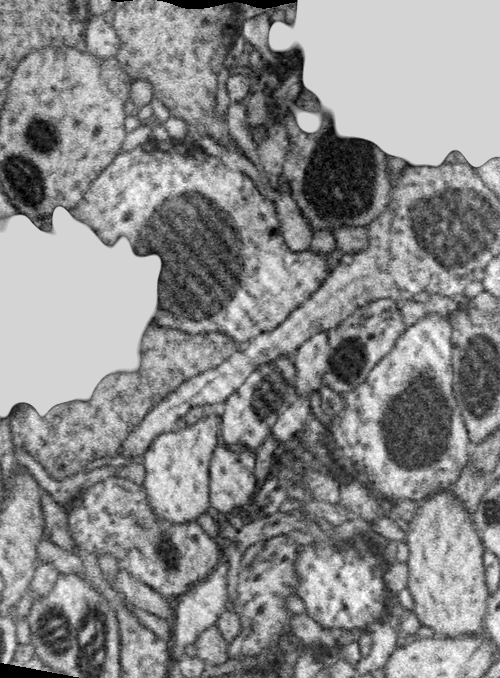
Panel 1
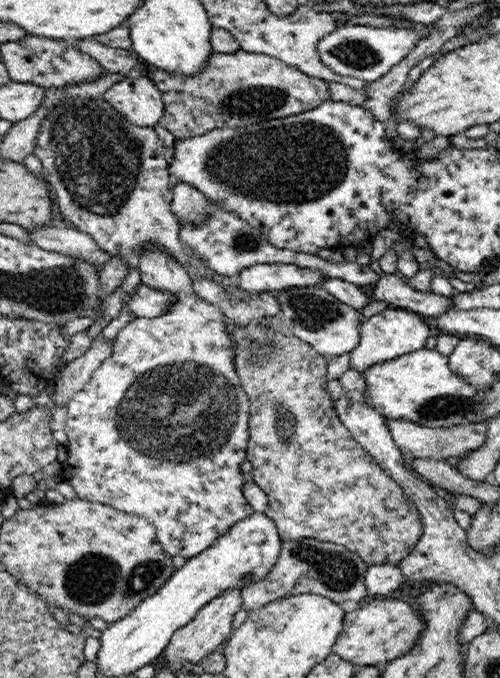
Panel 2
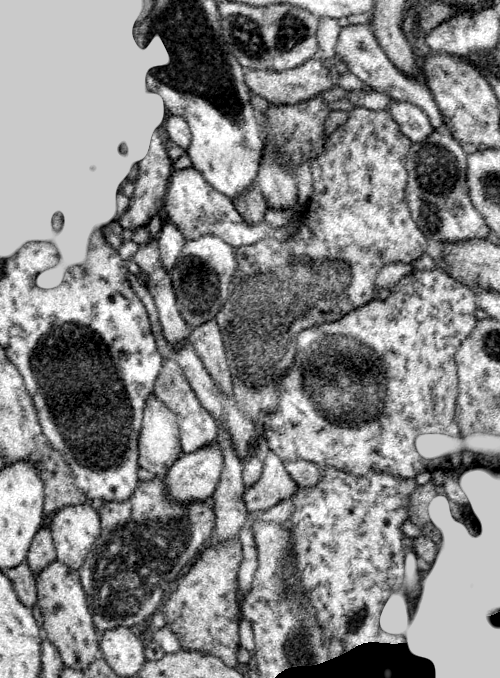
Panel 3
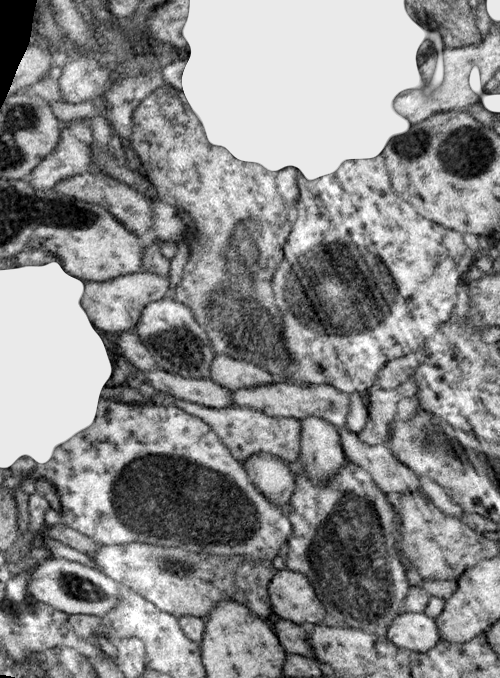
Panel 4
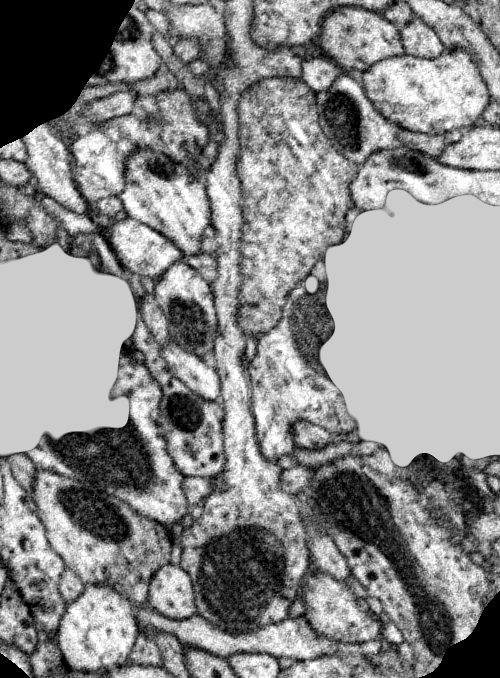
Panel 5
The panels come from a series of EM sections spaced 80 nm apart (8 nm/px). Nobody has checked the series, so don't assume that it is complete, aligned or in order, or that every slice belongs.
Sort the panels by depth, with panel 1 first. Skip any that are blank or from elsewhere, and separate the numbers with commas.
1, 5, 2, 4, 3

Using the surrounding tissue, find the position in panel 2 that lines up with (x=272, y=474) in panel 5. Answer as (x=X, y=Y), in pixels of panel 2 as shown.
(x=143, y=254)

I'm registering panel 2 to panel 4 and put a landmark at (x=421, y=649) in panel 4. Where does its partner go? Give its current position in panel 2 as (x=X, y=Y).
(x=1, y=87)

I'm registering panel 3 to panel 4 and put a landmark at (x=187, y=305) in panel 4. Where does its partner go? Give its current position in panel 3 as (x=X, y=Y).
(x=238, y=268)

